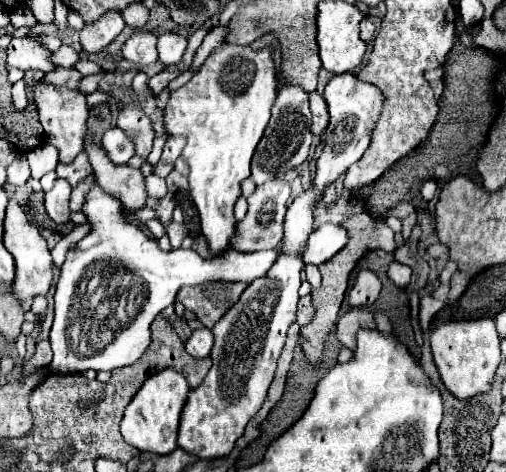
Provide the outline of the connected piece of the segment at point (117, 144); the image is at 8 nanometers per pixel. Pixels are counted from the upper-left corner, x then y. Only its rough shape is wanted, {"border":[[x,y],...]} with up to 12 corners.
{"border":[[120,127],[102,137],[102,147],[116,165],[128,163],[134,145]]}

